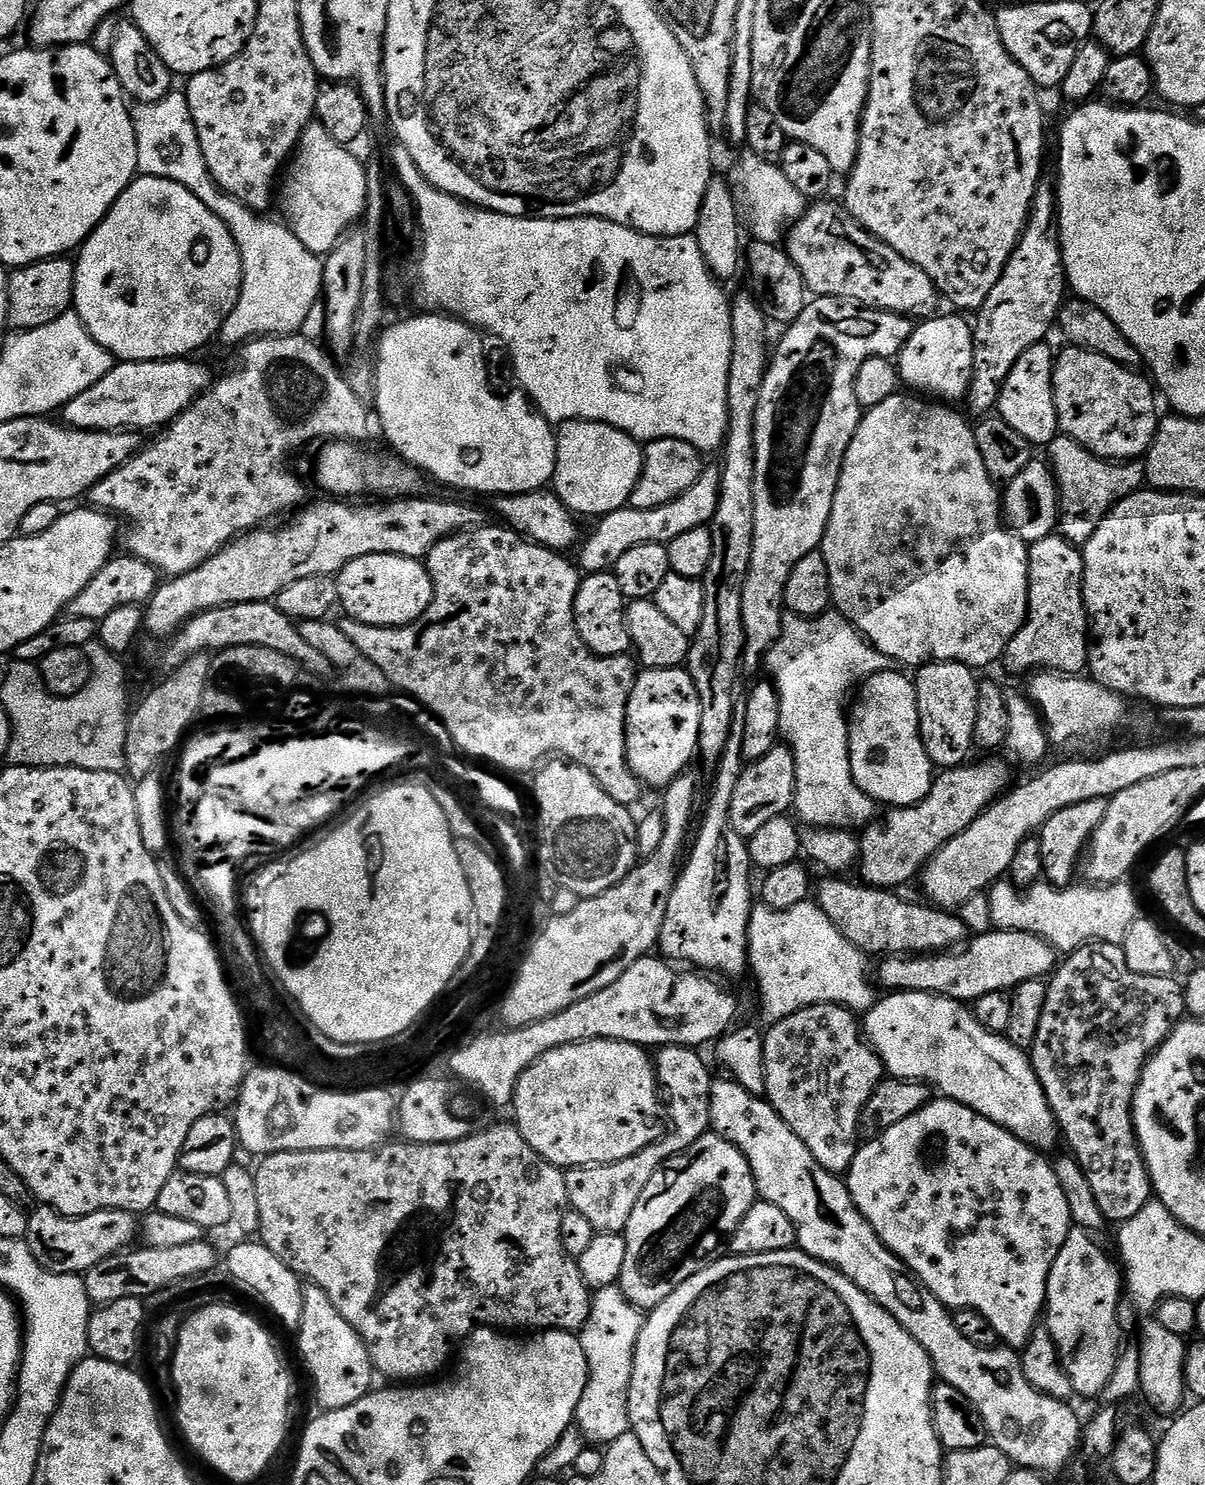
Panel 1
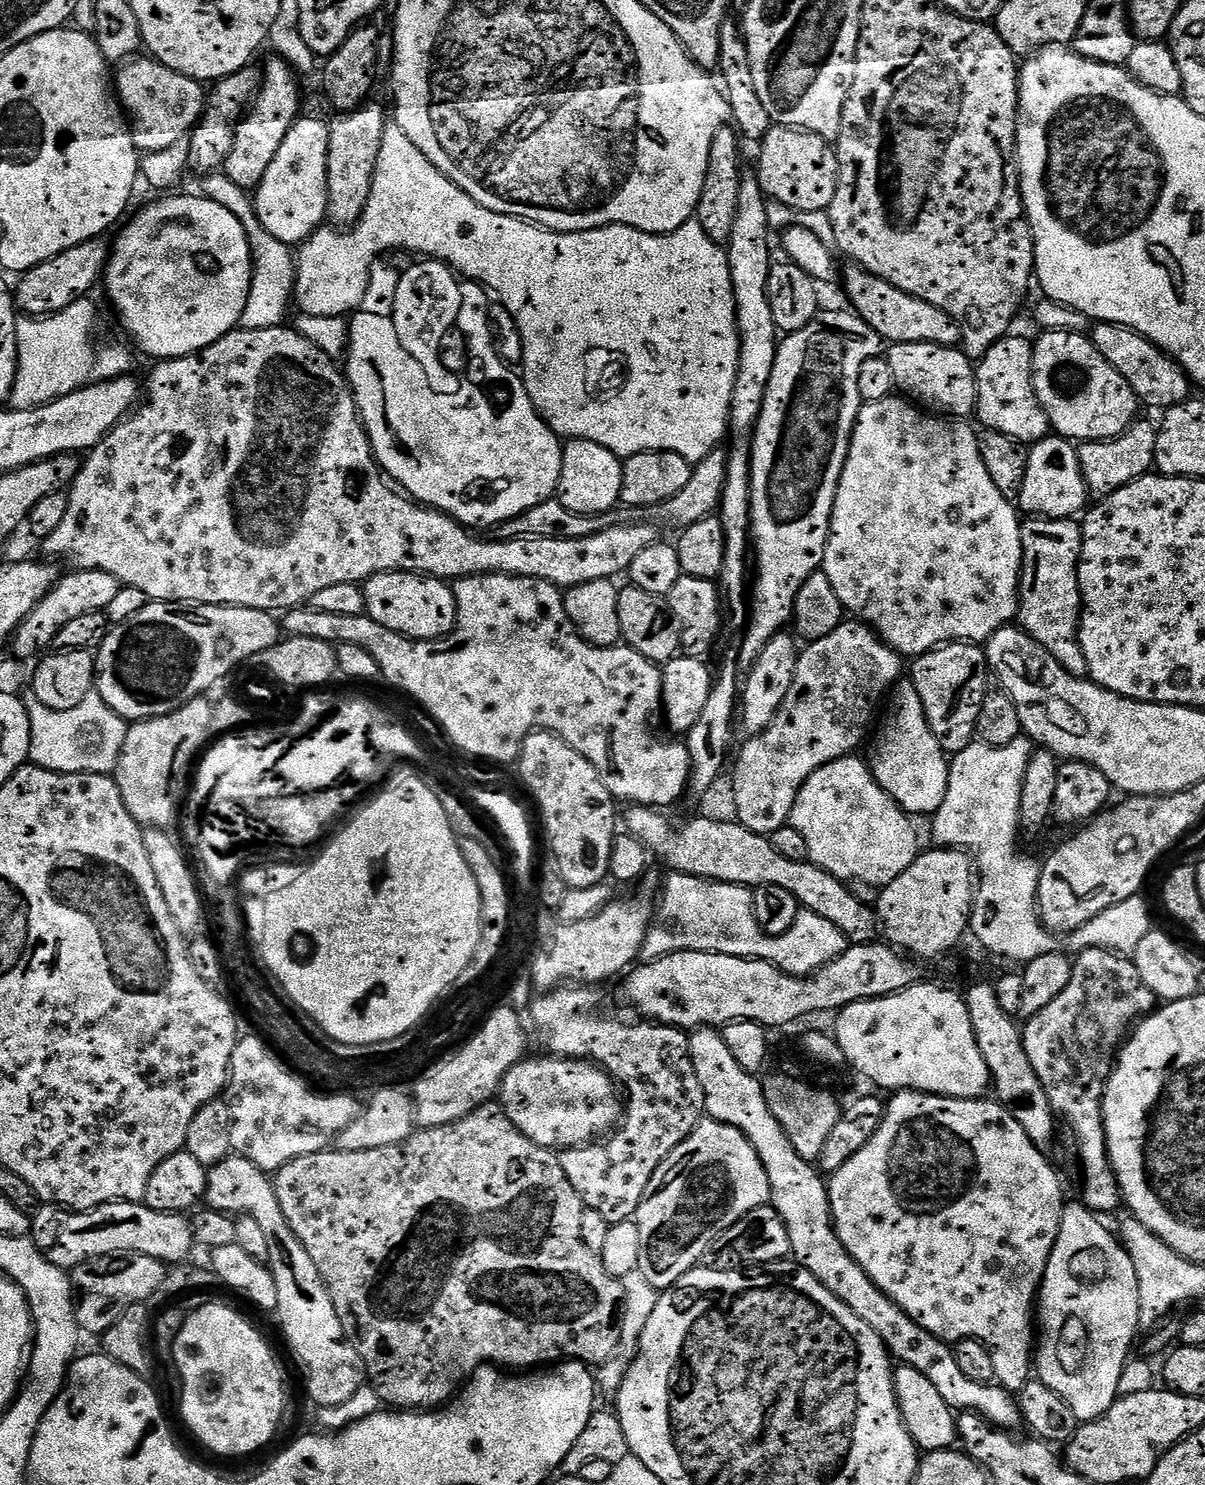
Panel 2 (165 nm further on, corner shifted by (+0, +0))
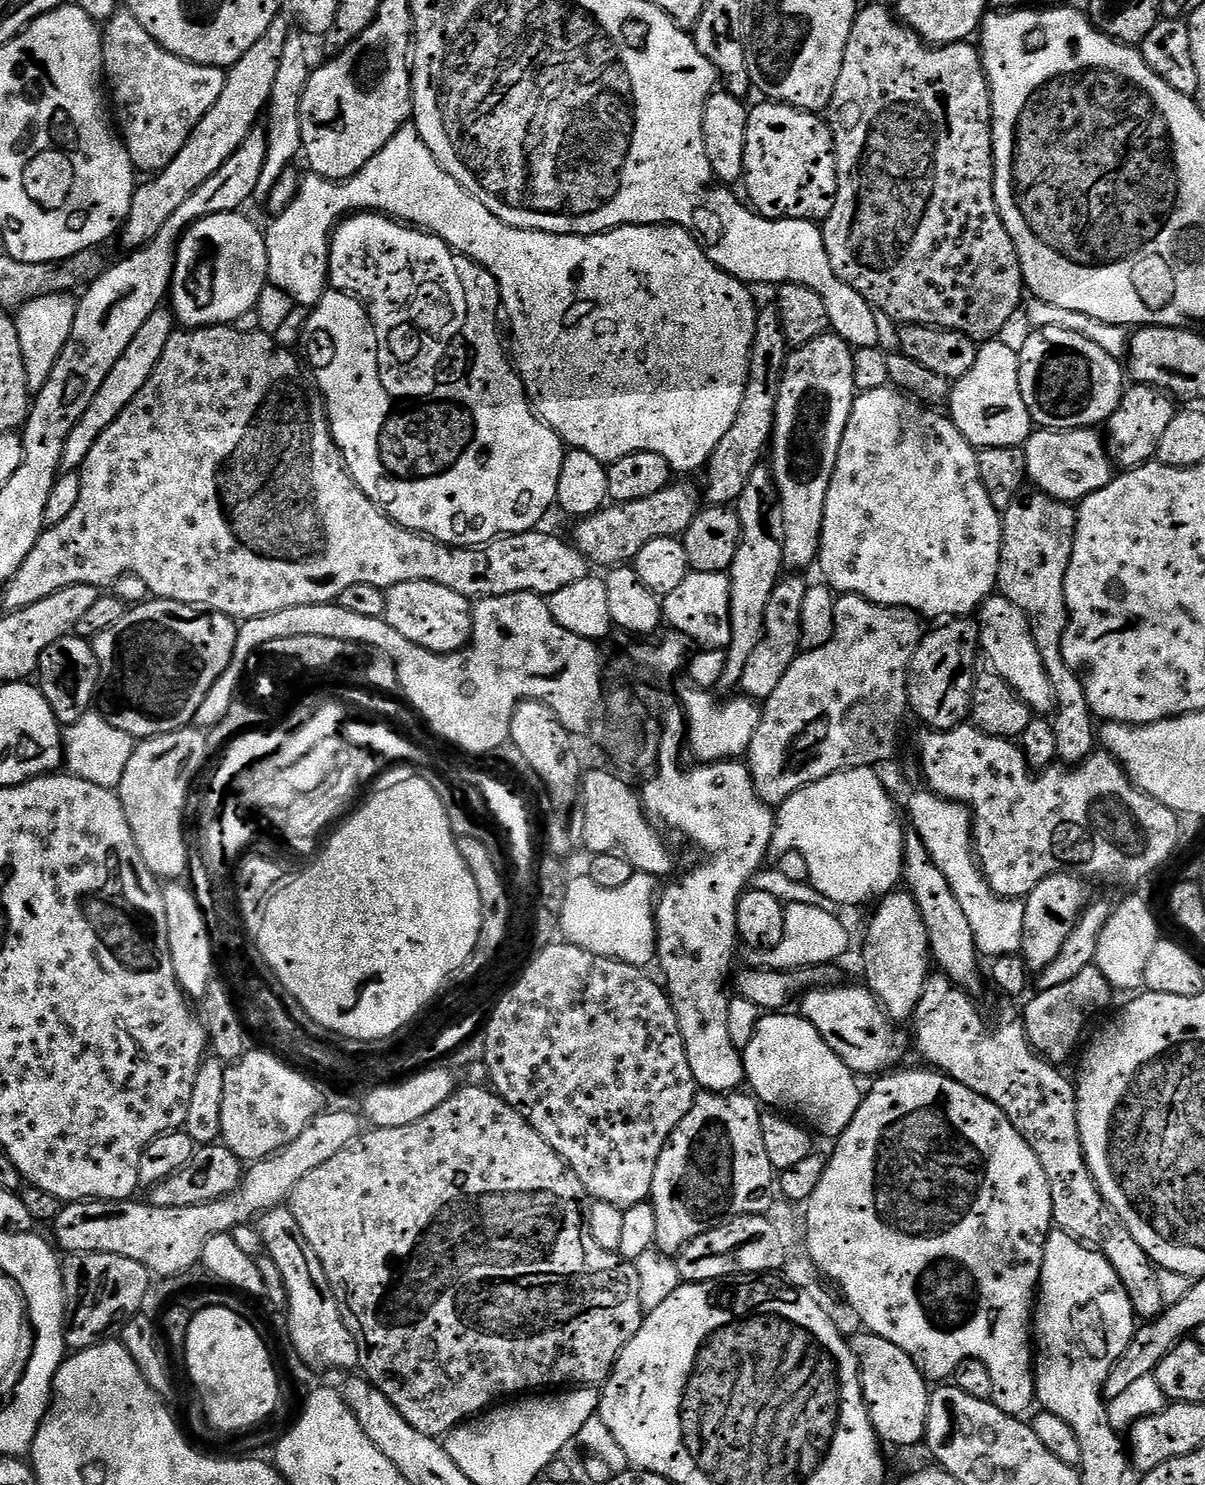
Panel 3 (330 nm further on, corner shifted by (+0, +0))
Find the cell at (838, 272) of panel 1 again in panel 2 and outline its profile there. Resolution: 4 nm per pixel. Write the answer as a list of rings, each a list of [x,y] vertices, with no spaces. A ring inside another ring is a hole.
[[[852,262],[842,272],[844,292],[848,295],[851,311],[861,316],[873,330],[889,345],[902,343],[936,343],[938,346],[957,347],[962,340],[962,329],[938,306],[930,306],[922,298],[906,294],[882,278],[868,272],[859,264]]]

